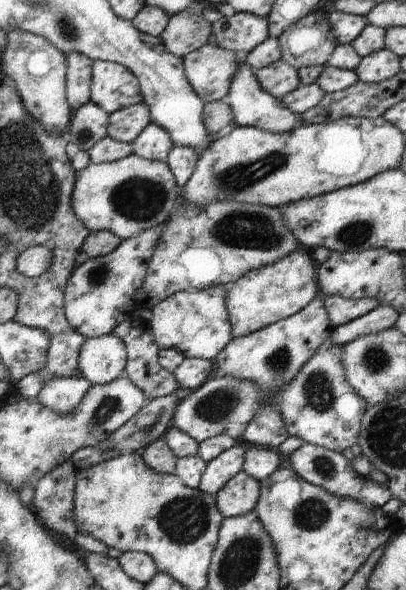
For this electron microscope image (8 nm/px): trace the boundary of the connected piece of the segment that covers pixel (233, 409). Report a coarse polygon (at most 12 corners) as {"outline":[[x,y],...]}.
{"outline":[[215,373],[171,423],[199,444],[246,431],[262,393]]}

